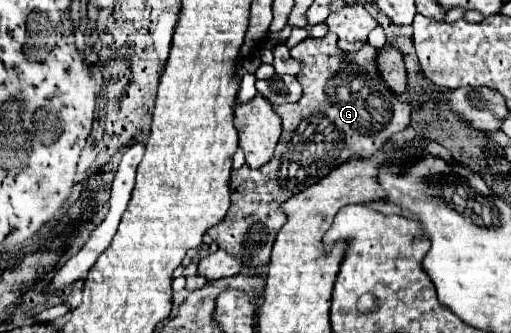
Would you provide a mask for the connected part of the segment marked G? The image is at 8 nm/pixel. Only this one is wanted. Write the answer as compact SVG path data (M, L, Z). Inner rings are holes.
M328 32L324 38L306 38L290 50L302 62L302 72L296 78L304 88L304 96L296 104L276 108L282 118L282 136L272 162L260 166L260 172L248 168L248 164L232 170L232 206L226 218L208 230L218 248L240 256L244 266L264 268L268 264L274 238L286 222L280 206L290 196L316 184L354 154L372 156L410 124L410 104L386 88L376 70L370 44L362 48L362 52L340 54L336 34Z

